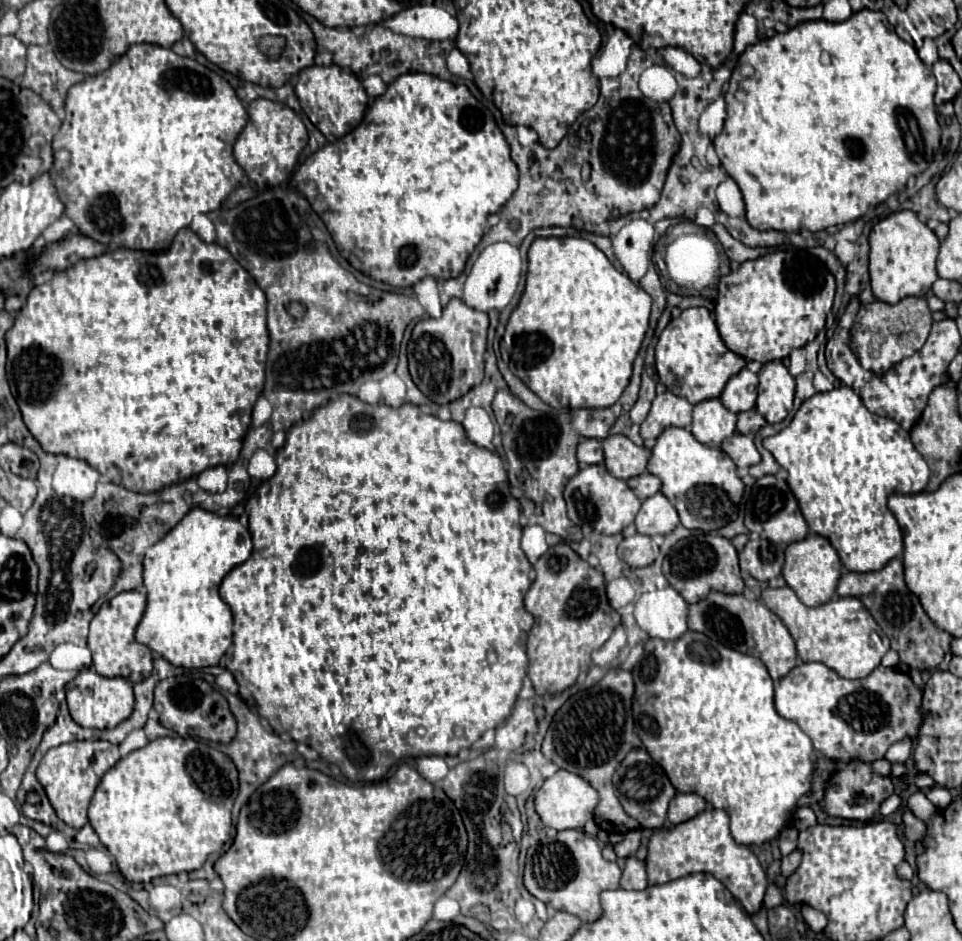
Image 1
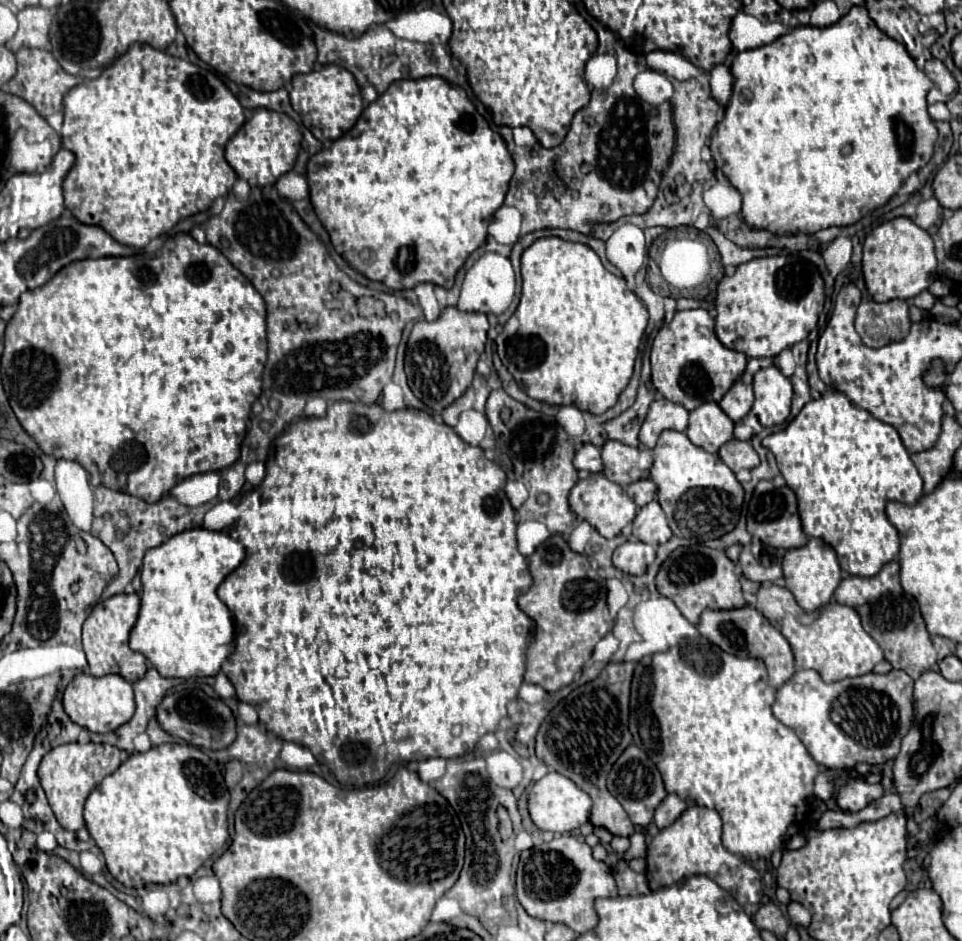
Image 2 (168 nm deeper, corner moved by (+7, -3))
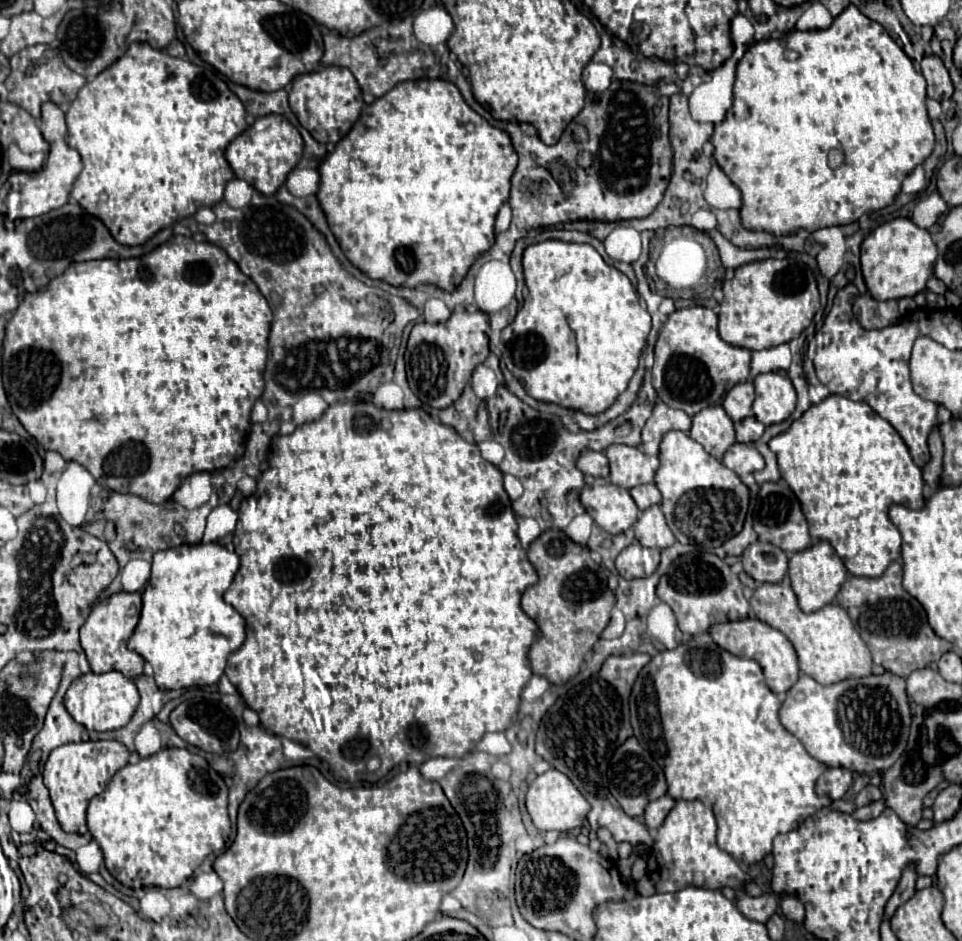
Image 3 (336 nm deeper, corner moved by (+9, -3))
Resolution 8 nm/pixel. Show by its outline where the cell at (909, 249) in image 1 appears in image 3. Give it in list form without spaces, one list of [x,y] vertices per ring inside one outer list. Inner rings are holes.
[[[895,218],[891,222],[881,224],[861,244],[861,270],[863,270],[867,290],[875,300],[899,300],[905,296],[915,296],[917,292],[925,290],[927,280],[933,276],[935,260],[937,260],[937,248],[931,240],[931,234],[915,226],[909,218]]]

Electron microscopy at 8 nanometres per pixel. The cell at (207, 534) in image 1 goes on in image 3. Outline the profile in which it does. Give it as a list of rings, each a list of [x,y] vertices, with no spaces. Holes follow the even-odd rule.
[[[219,542],[209,544],[181,544],[169,550],[153,554],[151,578],[143,590],[143,610],[139,624],[129,638],[129,650],[141,654],[151,666],[157,686],[161,688],[187,688],[187,686],[209,686],[217,684],[227,656],[245,642],[245,622],[237,610],[223,600],[223,592],[229,588],[237,568],[239,556],[227,550]]]

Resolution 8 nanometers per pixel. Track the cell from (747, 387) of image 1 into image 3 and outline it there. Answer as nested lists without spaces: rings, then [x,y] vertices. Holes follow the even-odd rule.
[[[741,382],[733,386],[727,396],[723,398],[723,408],[729,414],[733,422],[739,422],[751,414],[751,404],[753,404],[753,382]]]

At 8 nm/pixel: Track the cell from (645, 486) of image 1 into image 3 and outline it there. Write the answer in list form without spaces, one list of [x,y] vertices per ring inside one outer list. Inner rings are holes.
[[[641,484],[641,486],[631,488],[629,492],[631,492],[635,504],[639,506],[639,510],[645,510],[645,508],[661,502],[661,492],[657,490],[655,484]]]

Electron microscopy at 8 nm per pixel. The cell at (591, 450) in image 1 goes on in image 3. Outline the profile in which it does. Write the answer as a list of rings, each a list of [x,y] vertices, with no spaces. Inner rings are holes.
[[[587,450],[579,456],[577,460],[577,468],[585,474],[585,476],[593,476],[593,478],[607,478],[609,476],[609,462],[607,456],[603,452],[595,452],[595,450]]]

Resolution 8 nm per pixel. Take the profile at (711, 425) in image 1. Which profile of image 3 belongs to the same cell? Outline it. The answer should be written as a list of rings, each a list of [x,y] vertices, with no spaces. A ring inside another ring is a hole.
[[[707,406],[699,414],[695,414],[689,434],[717,460],[721,460],[725,450],[735,444],[733,422],[725,414],[723,406]]]

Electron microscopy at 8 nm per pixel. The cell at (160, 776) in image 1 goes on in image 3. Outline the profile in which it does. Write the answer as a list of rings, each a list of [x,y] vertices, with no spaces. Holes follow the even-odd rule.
[[[163,748],[137,764],[123,766],[107,784],[107,788],[89,802],[87,826],[93,840],[105,856],[107,870],[125,887],[147,886],[177,888],[199,868],[209,854],[225,850],[231,834],[227,816],[227,786],[223,778],[207,764],[205,758],[185,748]]]

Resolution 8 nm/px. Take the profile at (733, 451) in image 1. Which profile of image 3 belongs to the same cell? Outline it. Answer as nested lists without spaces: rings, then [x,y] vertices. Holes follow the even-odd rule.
[[[733,444],[725,456],[723,456],[723,464],[733,470],[735,474],[739,476],[745,476],[745,474],[751,474],[751,472],[757,472],[765,466],[763,462],[763,456],[755,450],[753,444]]]

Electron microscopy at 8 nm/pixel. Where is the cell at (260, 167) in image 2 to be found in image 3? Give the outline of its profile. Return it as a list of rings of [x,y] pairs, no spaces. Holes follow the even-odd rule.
[[[267,114],[261,116],[243,130],[225,150],[225,158],[229,166],[233,168],[235,176],[249,182],[253,188],[257,188],[261,194],[275,194],[277,188],[285,182],[287,174],[297,166],[303,150],[303,138],[299,130],[279,114]]]

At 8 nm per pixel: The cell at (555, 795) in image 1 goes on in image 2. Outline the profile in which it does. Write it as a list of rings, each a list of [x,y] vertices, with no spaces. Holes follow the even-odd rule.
[[[549,772],[541,780],[537,780],[529,792],[529,814],[539,830],[551,830],[557,834],[571,832],[589,820],[589,812],[591,812],[589,794],[579,790],[575,782],[571,782],[559,772]]]

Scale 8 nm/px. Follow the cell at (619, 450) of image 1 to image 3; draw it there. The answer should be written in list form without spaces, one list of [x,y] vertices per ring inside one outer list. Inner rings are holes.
[[[611,444],[605,450],[605,456],[611,464],[609,480],[627,490],[639,484],[653,482],[655,470],[659,468],[657,456],[647,456],[641,448],[625,444]]]

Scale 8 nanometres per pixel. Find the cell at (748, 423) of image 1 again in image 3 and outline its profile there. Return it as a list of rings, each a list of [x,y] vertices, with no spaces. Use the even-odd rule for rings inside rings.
[[[749,416],[749,418],[745,418],[745,420],[735,424],[737,442],[745,442],[745,444],[747,442],[755,442],[757,438],[761,438],[763,430],[765,430],[765,426],[757,418],[753,418],[753,416]]]

